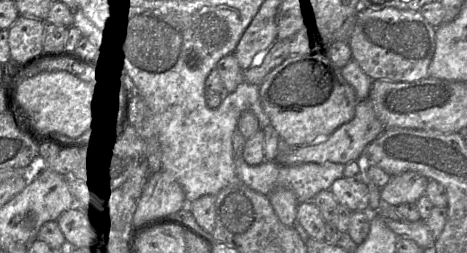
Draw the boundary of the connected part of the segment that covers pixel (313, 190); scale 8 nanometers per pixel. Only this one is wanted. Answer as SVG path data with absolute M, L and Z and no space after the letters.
M242 156L235 157L236 174L243 184L266 196L276 188L288 188L295 193L298 203L313 201L317 193L330 189L336 179L343 177L344 165L345 164L333 162L321 164L311 162L293 166L283 166L275 161L264 161L260 165L250 166Z

